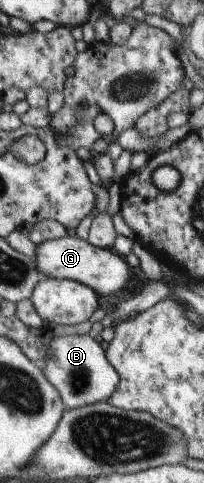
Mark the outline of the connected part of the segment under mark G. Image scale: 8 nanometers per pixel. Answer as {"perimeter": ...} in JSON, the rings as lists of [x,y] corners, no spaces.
{"perimeter":[[[67,234],[60,239],[42,241],[36,245],[32,259],[42,275],[83,283],[92,287],[100,297],[110,297],[112,293],[118,295],[120,291],[126,291],[134,283],[135,273],[126,262],[126,257],[120,256],[113,249],[94,247],[88,240],[78,236],[71,237]]]}

